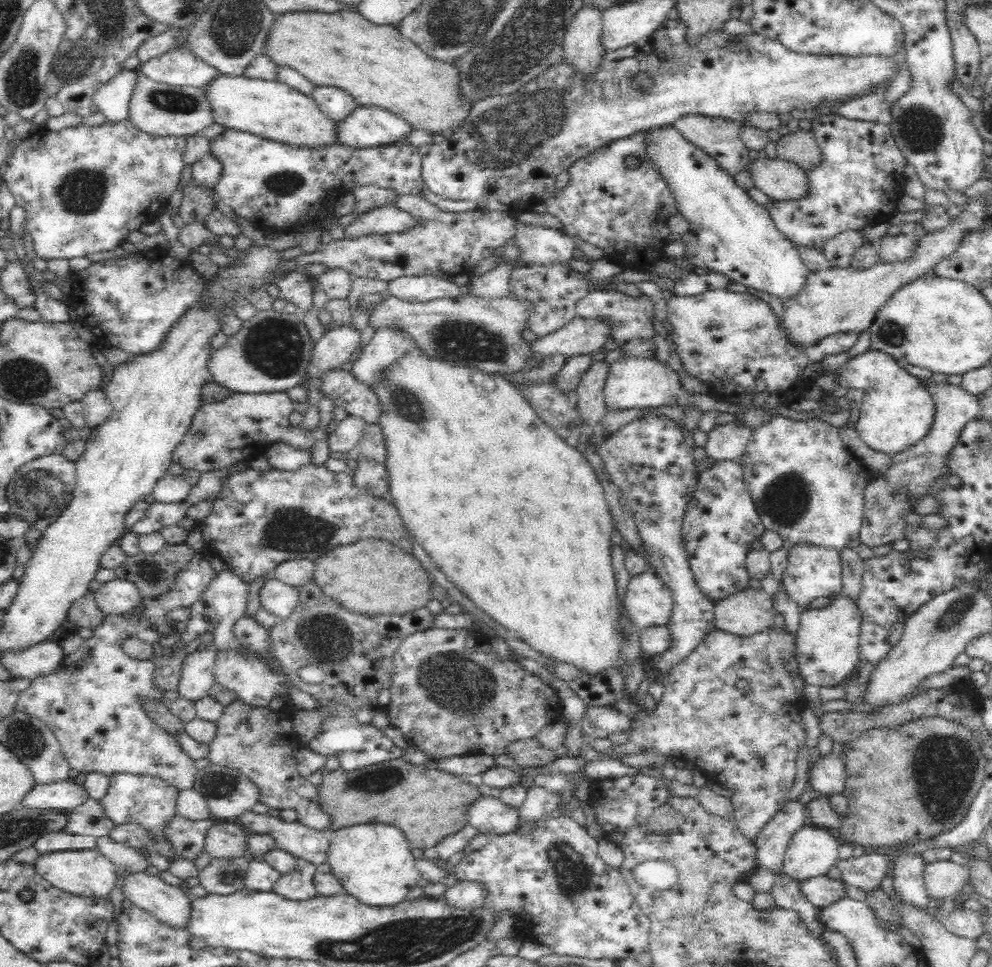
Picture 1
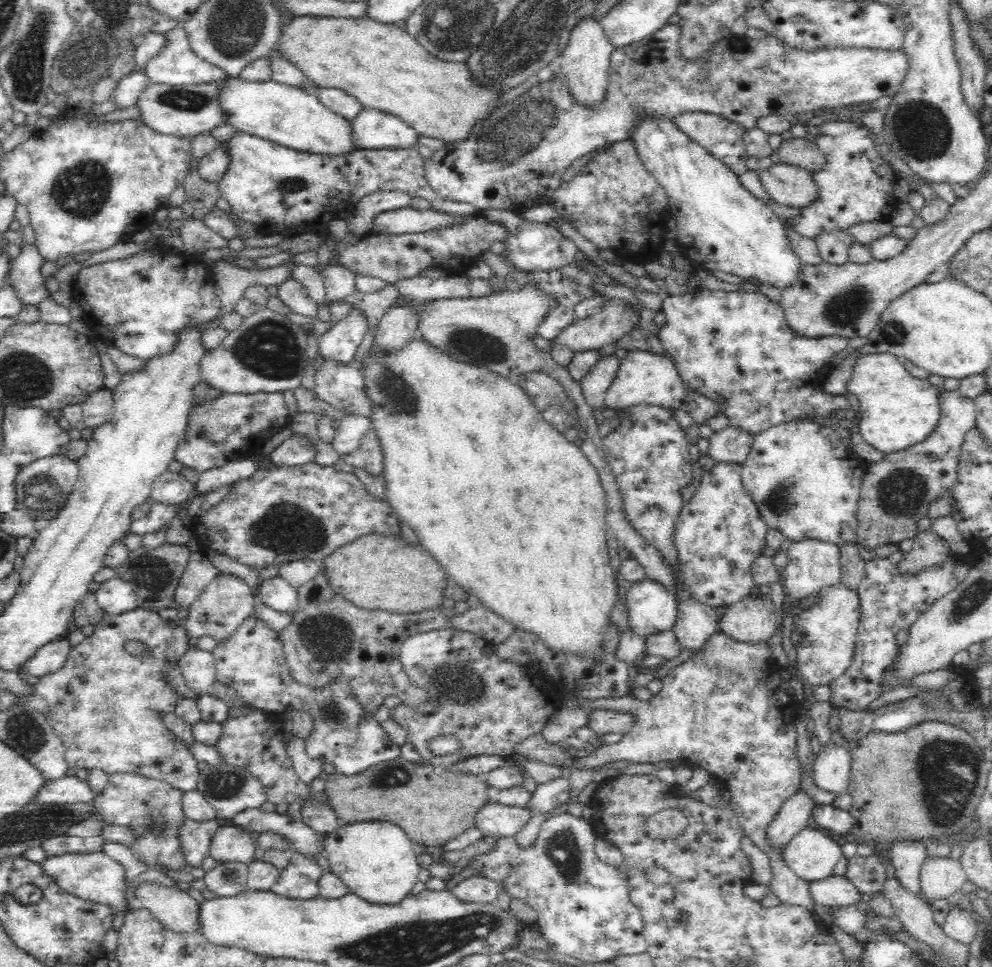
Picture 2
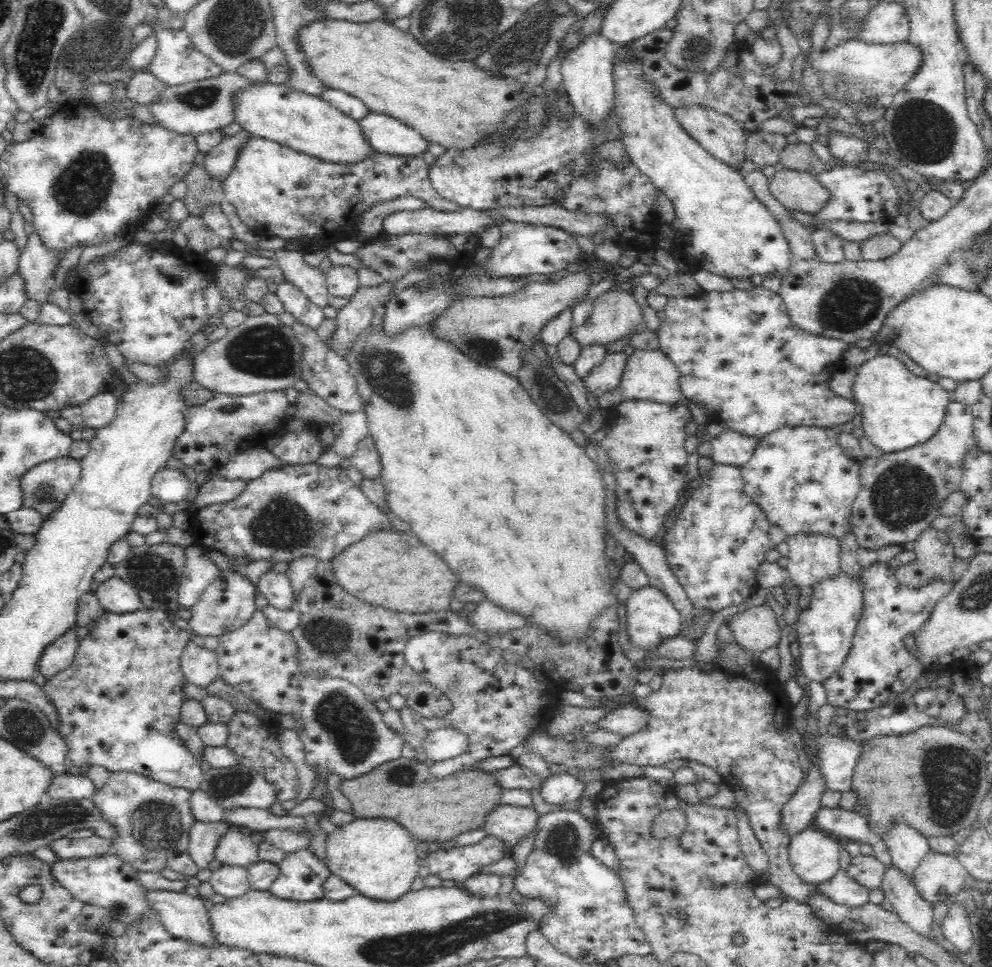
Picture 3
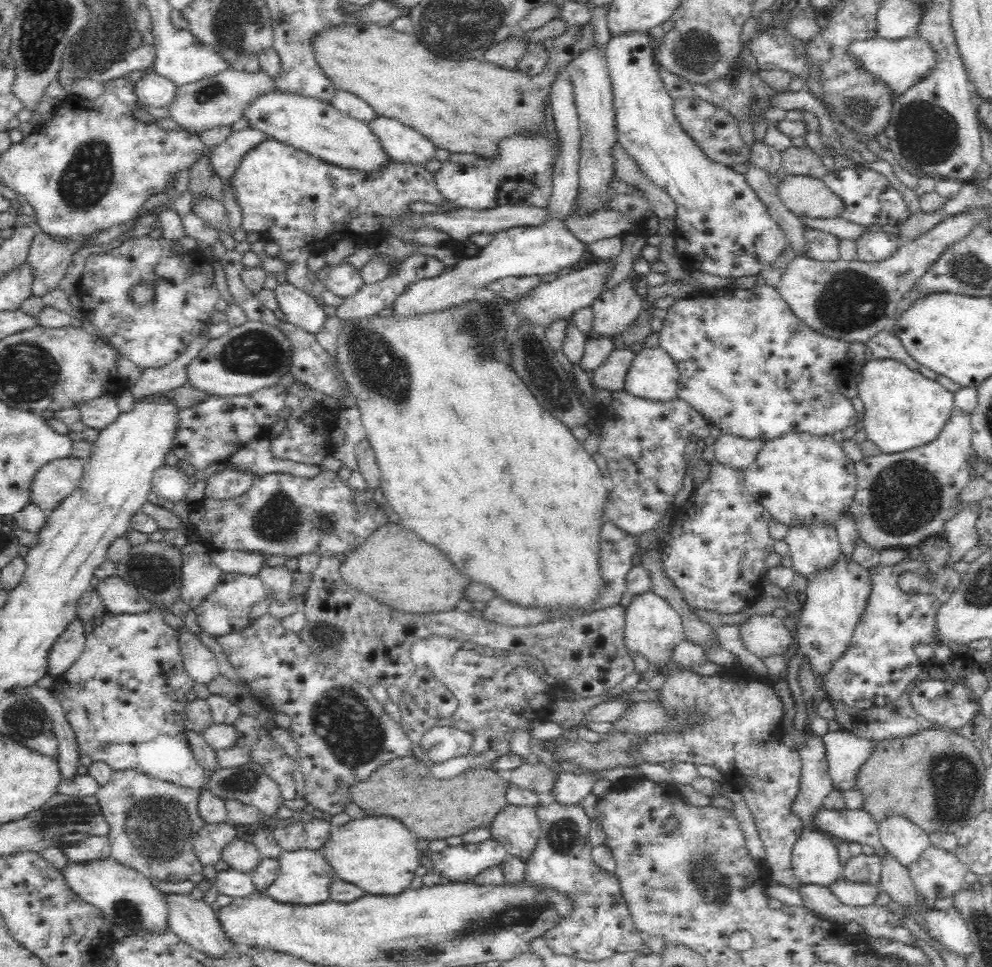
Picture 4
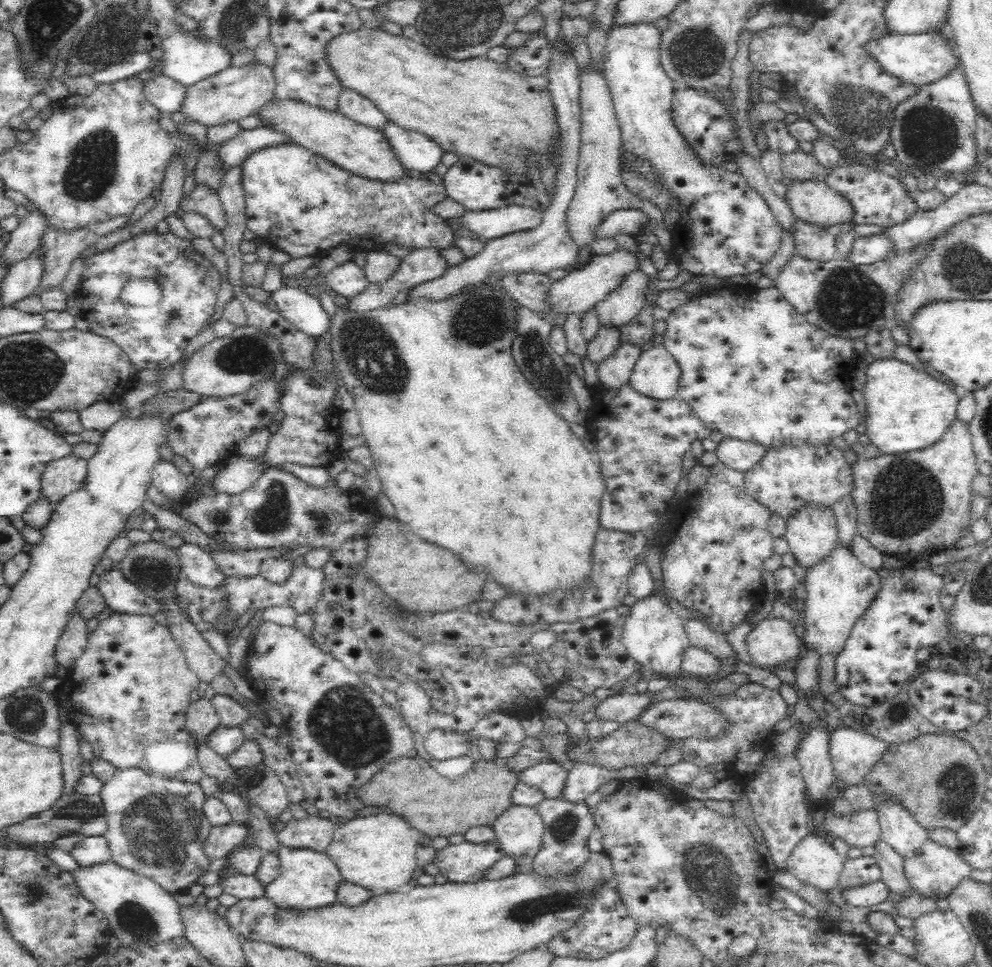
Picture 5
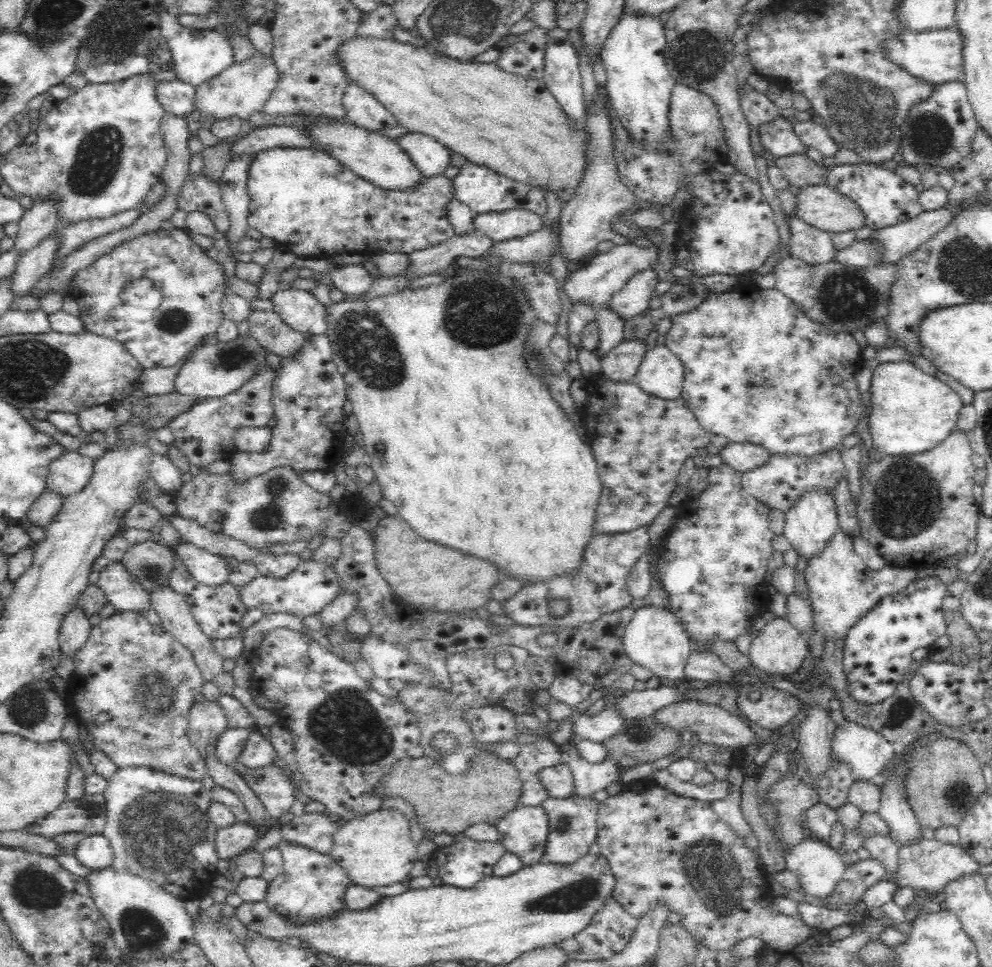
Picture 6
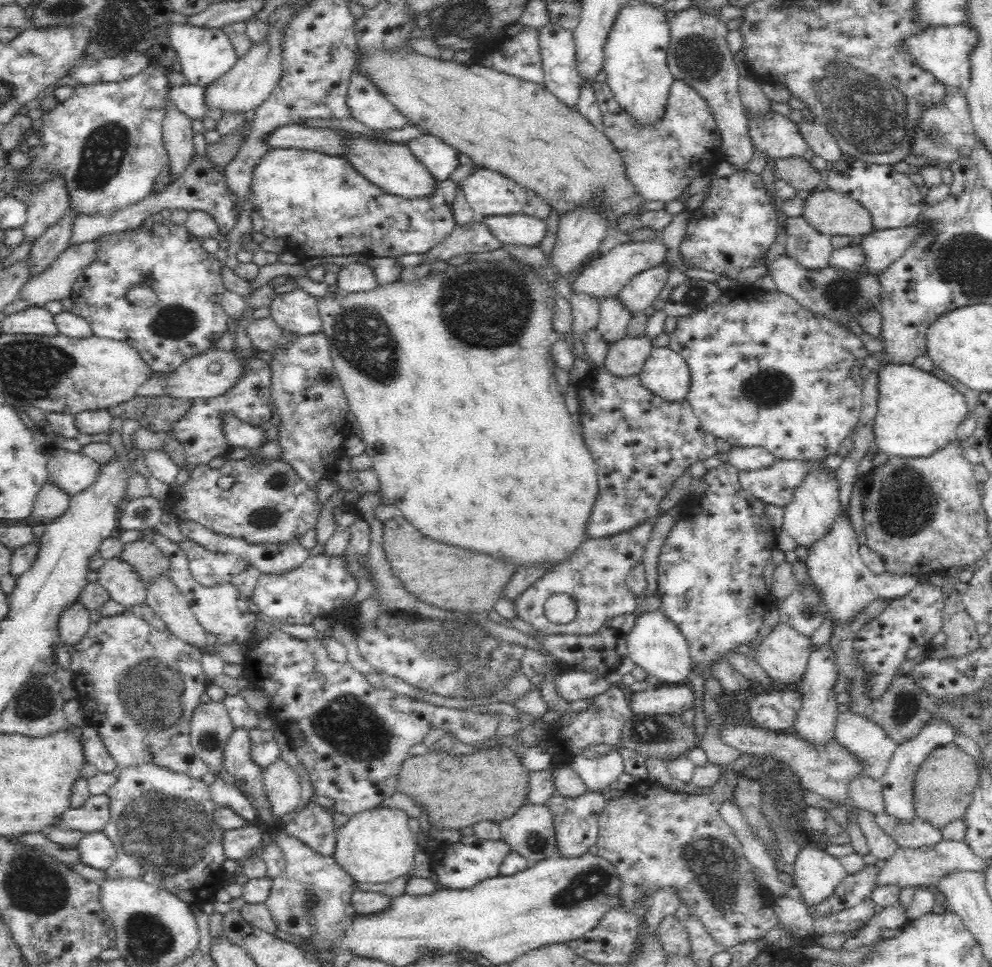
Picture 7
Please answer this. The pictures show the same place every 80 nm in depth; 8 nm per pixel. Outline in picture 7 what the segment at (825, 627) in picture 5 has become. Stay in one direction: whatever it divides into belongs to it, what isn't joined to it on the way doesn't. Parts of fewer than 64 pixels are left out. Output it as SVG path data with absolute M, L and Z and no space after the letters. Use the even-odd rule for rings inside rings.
M844 505L839 508L828 530L807 548L808 557L805 560L809 578L825 593L825 602L830 612L826 617L832 617L836 626L853 617L875 599L882 603L900 599L918 584L917 577L891 575L884 578L870 571L858 552L860 545L856 541L858 536L850 515L842 508Z

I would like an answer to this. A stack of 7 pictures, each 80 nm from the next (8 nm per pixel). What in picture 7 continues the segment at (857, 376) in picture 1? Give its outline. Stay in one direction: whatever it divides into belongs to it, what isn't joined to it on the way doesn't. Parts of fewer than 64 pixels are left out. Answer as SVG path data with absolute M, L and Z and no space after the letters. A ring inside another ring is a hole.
M890 364L881 370L878 414L874 422L874 435L879 451L888 456L901 458L927 458L937 453L955 439L958 426L968 418L968 406L964 396L931 372L919 370L912 365Z

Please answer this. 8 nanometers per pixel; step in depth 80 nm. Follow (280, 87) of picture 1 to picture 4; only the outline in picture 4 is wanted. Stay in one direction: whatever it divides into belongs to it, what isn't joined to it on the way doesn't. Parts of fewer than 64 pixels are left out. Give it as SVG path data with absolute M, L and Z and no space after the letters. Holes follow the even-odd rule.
M274 90L270 94L260 96L244 114L244 119L250 127L260 129L278 141L346 170L376 174L393 162L370 125L349 118L336 110L332 104L320 102L315 98Z

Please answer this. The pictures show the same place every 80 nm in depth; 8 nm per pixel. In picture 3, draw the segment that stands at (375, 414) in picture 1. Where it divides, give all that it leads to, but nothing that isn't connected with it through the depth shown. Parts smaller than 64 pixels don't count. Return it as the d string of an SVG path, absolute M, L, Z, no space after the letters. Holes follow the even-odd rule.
M294 323L292 326L296 339L304 345L304 358L302 358L303 384L308 390L313 391L327 404L342 412L356 412L363 410L362 399L358 395L358 383L351 372L351 366L347 365L344 357L327 350L323 346L315 329Z

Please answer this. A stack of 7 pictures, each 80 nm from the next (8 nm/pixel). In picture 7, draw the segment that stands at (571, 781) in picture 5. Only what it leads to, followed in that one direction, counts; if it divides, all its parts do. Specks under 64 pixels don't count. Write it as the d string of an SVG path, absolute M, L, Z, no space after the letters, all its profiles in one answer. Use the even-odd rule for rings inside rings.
M608 749L598 756L574 756L568 765L584 779L588 791L607 788L624 772L624 758L618 749Z

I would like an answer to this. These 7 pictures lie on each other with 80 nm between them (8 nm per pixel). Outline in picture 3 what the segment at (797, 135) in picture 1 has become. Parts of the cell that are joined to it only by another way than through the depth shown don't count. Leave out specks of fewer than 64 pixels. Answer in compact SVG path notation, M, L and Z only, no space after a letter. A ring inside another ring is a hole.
M802 141L786 144L778 151L778 161L787 169L804 171L812 175L820 174L828 167L828 164L824 164L811 150L810 145Z

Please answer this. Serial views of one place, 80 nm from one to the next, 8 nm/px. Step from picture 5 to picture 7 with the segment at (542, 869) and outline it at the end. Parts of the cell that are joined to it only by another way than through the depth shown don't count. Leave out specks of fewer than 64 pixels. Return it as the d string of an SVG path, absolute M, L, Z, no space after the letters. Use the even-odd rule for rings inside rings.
M603 789L586 791L578 797L564 797L556 794L544 802L554 816L558 847L562 855L578 856L588 852L589 848L595 845L599 834L598 820L606 808L606 803L609 802L604 794L606 790Z

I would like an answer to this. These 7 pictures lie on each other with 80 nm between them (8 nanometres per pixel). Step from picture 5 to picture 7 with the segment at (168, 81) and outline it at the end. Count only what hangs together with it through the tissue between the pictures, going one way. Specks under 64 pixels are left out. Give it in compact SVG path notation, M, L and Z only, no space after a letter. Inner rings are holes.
M188 82L170 88L169 101L174 101L180 111L184 111L190 119L203 121L210 105L206 101L206 87Z

